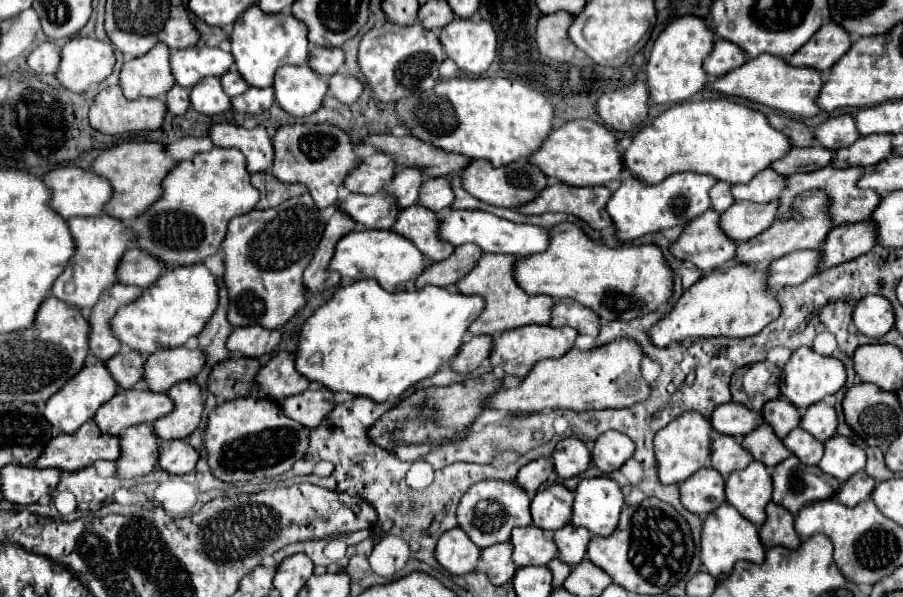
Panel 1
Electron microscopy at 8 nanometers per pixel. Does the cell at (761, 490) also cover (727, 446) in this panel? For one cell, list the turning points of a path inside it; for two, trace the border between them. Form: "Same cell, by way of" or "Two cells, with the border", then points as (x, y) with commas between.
Two cells, with the border (726, 478), (729, 478), (733, 471), (745, 469), (745, 467), (748, 467), (749, 463), (752, 463), (754, 460)

